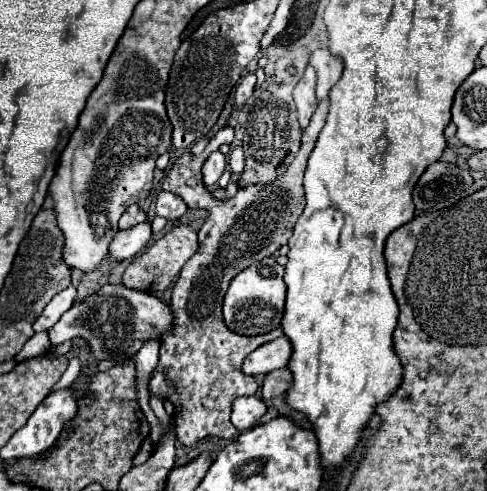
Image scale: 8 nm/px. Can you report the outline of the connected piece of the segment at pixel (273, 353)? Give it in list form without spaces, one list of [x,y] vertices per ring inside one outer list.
[[[281,336],[269,344],[259,346],[255,352],[251,352],[245,358],[241,370],[249,376],[267,374],[271,370],[285,368],[289,358],[291,358],[291,344],[289,344],[289,340],[285,340],[285,336]]]

